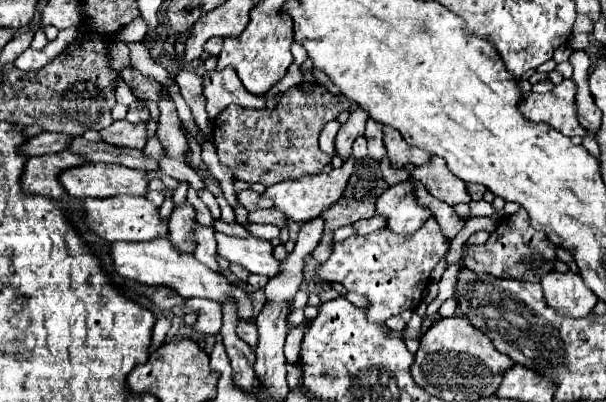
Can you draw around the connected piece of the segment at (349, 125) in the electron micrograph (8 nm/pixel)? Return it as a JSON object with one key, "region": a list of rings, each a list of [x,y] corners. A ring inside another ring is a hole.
{"region":[[[361,106],[357,110],[353,110],[347,118],[347,122],[341,126],[337,138],[335,138],[335,148],[337,154],[345,160],[351,156],[351,146],[355,142],[355,138],[365,134],[365,122],[369,120],[369,112],[363,110]]]}

